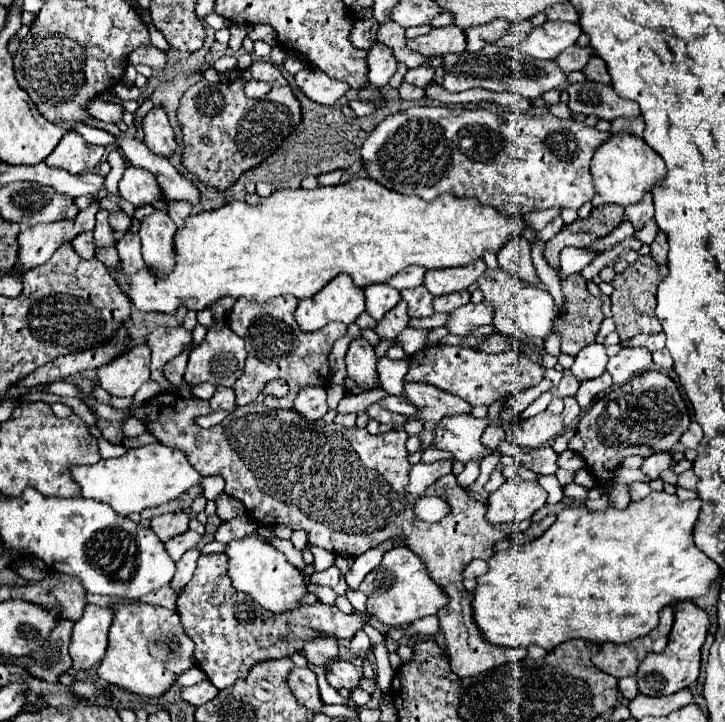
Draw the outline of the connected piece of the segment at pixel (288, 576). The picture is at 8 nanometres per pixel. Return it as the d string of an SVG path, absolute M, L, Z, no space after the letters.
M247 536L241 540L231 540L227 544L225 554L229 556L229 576L231 576L233 588L253 596L255 602L259 602L263 608L271 612L293 610L297 608L299 598L307 594L303 574L287 562L285 554L275 550L275 546L271 546L263 538Z

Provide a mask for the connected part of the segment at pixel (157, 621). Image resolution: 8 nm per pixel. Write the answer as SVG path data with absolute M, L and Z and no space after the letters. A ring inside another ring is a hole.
M145 602L113 604L113 624L109 628L107 654L97 668L97 676L141 696L159 696L171 688L175 678L195 666L193 642L185 634L179 614L163 606Z

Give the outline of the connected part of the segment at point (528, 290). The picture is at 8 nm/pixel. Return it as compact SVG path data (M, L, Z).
M525 286L517 292L517 308L513 318L523 334L545 340L553 332L553 320L557 318L557 312L549 292Z

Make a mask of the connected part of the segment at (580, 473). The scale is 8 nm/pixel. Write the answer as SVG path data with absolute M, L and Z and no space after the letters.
M582 468L576 472L573 482L577 485L590 489L594 487L595 480L594 476L592 479L591 472L589 472L586 468Z

